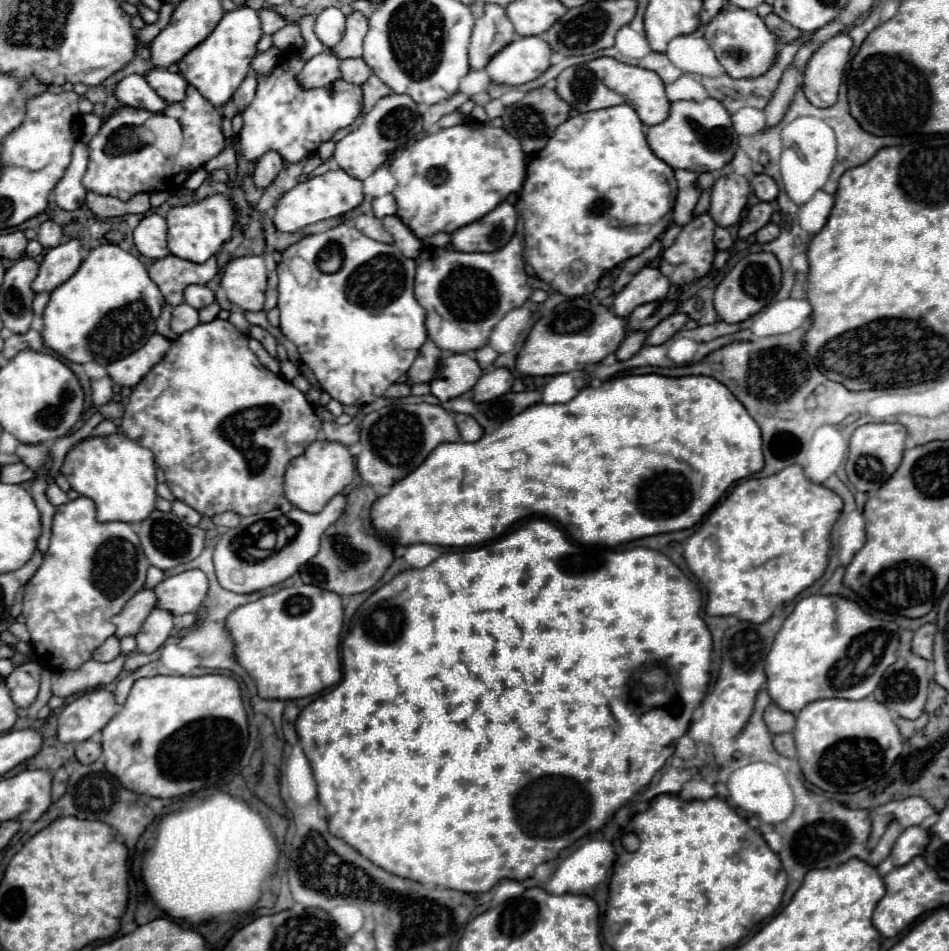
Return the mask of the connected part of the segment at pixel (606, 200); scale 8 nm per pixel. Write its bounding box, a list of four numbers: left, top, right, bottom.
[516,105,674,297]

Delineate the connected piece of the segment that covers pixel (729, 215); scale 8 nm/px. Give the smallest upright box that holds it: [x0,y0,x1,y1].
[708,175,750,227]

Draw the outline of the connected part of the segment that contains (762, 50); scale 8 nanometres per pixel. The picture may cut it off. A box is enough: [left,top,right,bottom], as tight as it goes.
[704,9,776,77]

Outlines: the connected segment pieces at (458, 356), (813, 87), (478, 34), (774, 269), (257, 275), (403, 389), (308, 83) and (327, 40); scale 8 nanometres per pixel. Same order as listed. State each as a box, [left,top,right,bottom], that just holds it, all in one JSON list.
[[430,353,480,401],[804,33,852,107],[470,5,514,69],[714,253,780,323],[220,255,266,311],[384,383,410,399],[300,49,342,87],[314,7,346,47]]

